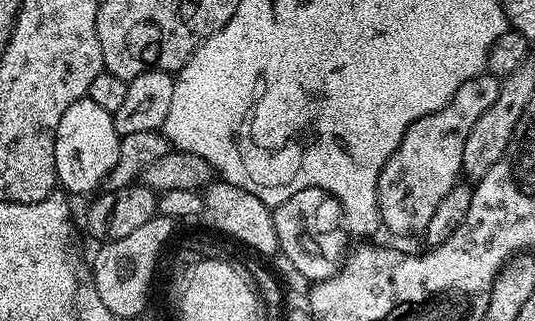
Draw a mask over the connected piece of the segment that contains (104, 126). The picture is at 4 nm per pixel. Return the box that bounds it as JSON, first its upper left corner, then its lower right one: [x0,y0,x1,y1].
[54,97,120,195]

